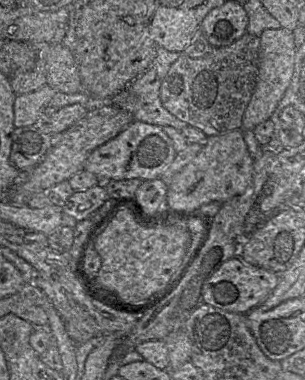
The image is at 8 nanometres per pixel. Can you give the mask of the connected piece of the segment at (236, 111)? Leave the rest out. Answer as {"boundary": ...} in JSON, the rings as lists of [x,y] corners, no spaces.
{"boundary":[[[245,33],[231,45],[214,48],[202,58],[191,58],[182,52],[161,82],[160,99],[163,106],[179,120],[204,132],[207,137],[243,130],[243,116],[256,85],[259,50],[260,36]]]}

